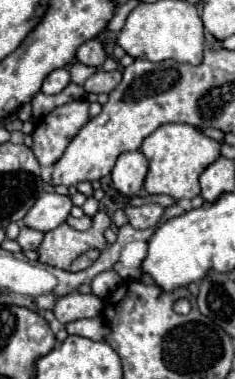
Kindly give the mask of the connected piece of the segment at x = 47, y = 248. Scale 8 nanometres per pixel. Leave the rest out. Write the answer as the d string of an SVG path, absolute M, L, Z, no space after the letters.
M105 211L93 217L93 227L89 231L77 231L71 225L63 223L45 233L43 243L39 245L39 263L53 265L59 269L69 269L71 263L89 249L105 249L103 231L111 225L111 219Z

